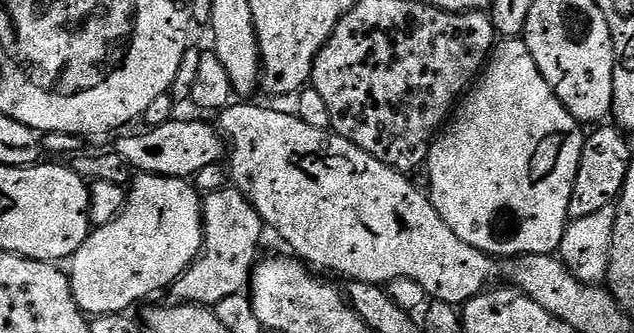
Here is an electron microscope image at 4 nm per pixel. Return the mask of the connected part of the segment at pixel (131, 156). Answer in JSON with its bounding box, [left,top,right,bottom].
[114,119,226,178]

